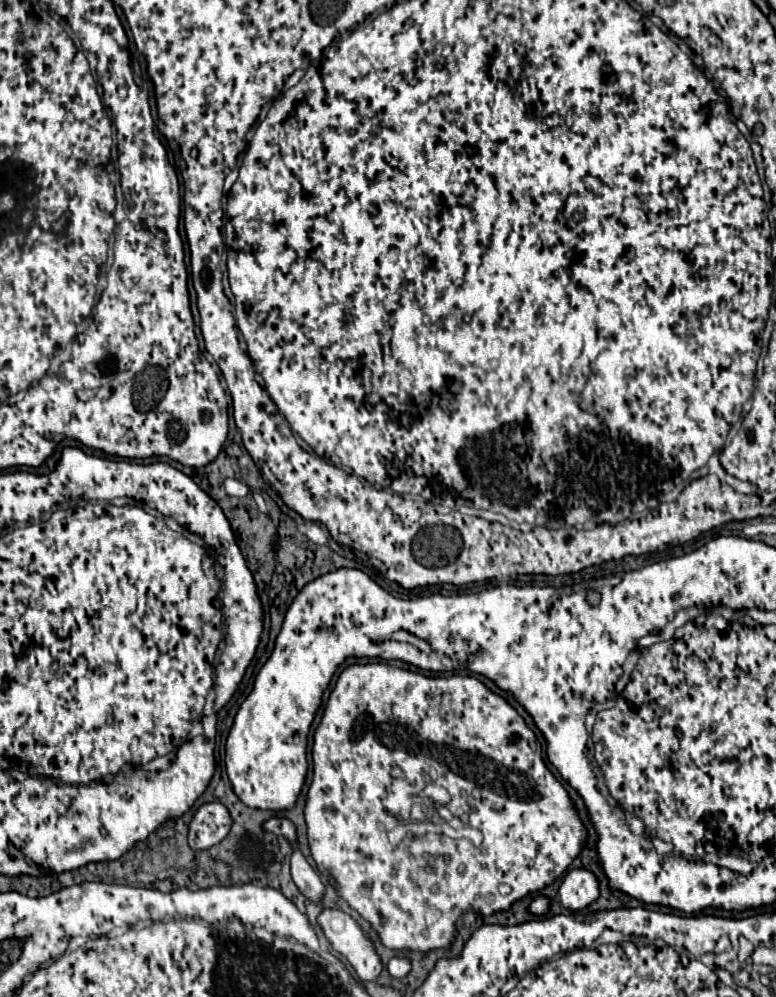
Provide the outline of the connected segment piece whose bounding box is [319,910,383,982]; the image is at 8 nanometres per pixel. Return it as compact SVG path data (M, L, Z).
M323 910L319 924L335 952L349 960L361 980L375 980L381 974L383 962L375 950L373 940L349 914L341 910Z

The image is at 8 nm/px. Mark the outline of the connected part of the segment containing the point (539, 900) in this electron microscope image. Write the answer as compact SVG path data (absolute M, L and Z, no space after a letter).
M537 894L533 900L531 900L531 904L529 904L529 912L531 914L535 914L535 916L543 916L543 914L547 914L547 910L549 910L549 898L545 896L545 894Z

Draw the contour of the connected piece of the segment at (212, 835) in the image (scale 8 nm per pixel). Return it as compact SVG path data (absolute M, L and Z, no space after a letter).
M207 802L195 812L189 824L189 846L193 850L207 850L231 830L231 814L221 802Z

